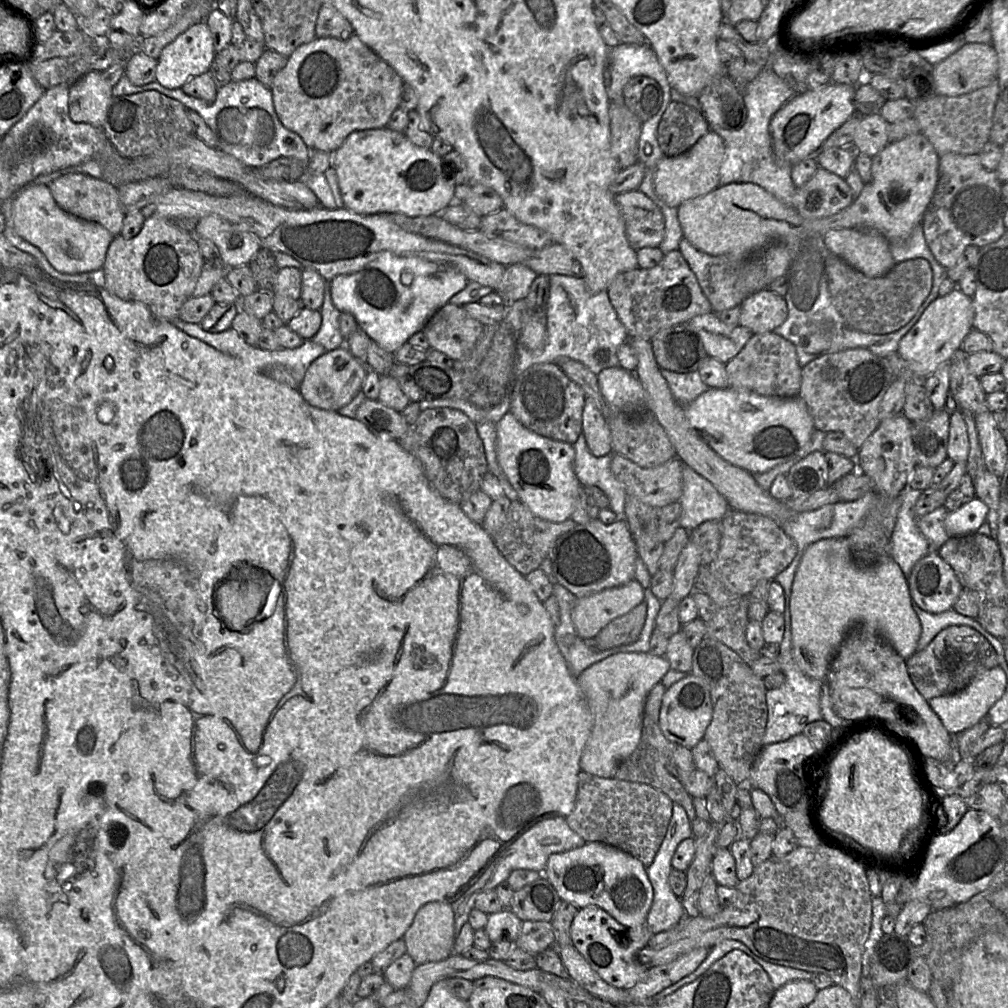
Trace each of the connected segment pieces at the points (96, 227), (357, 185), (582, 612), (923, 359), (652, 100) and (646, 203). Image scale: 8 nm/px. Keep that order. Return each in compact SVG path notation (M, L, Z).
M28 184L12 196L13 224L16 233L41 250L59 272L85 273L103 267L114 236L97 222L87 221L64 211L45 184Z
M388 127L379 129L357 130L350 133L342 145L331 154L331 166L335 169L338 177L338 185L344 202L344 207L358 215L375 215L375 214L403 214L410 217L434 215L438 211L447 207L454 202L455 185L447 181L442 173L440 157L434 154L429 148L424 149L415 146L404 134L396 132Z
M636 579L578 598L571 613L577 634L583 639L594 638L613 619L628 613L644 599L645 589Z
M958 288L944 297L937 297L900 340L898 355L912 372L926 379L942 363L949 362L955 356L964 338L973 329L974 315L973 298Z
M637 75L623 87L622 104L634 113L642 123L648 121L661 107L663 91L653 78Z
M638 188L615 196L634 250L659 247L665 235L665 219L659 206Z

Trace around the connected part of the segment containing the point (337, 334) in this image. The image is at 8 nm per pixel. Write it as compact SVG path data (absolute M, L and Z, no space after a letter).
M326 283L323 304L319 309L322 316L322 323L318 332L311 339L322 345L326 351L337 349L345 344L345 339L339 328L338 318L340 311L336 309L332 302L328 284Z

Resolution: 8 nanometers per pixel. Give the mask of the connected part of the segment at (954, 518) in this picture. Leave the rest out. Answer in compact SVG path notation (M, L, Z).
M978 498L950 511L944 520L944 528L949 537L972 534L986 521L988 506Z

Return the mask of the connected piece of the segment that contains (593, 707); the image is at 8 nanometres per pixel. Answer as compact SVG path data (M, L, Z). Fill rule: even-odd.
M617 653L614 654L606 659L603 659L602 661L593 664L592 666L588 667L587 669L583 670L577 677L577 683L584 694L588 707L590 709L590 712L593 717L593 726L591 729L590 736L586 742L586 745L584 747L584 750L582 752L581 758L580 758L580 768L582 771L585 771L589 774L603 777L603 778L616 778L619 780L625 780L630 782L637 782L637 783L643 783L648 784L652 787L654 787L657 790L662 791L664 794L666 794L673 802L681 805L684 810L686 811L686 814L688 816L688 819L690 823L697 817L695 809L693 807L692 798L684 789L682 783L680 781L683 781L684 779L687 779L687 777L696 769L693 755L691 753L691 749L685 748L683 746L677 745L671 741L669 741L662 733L660 727L659 727L659 713L660 713L660 707L662 703L662 698L664 696L664 693L666 691L666 688L660 683L663 676L670 670L670 664L669 661L665 656L654 656L648 653Z

